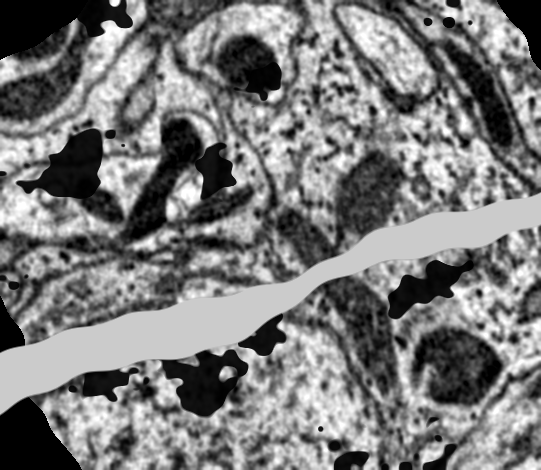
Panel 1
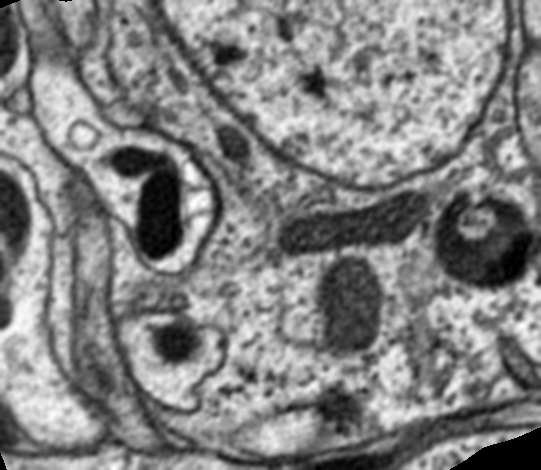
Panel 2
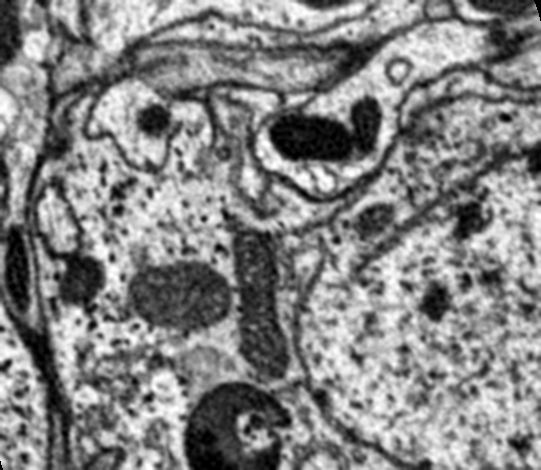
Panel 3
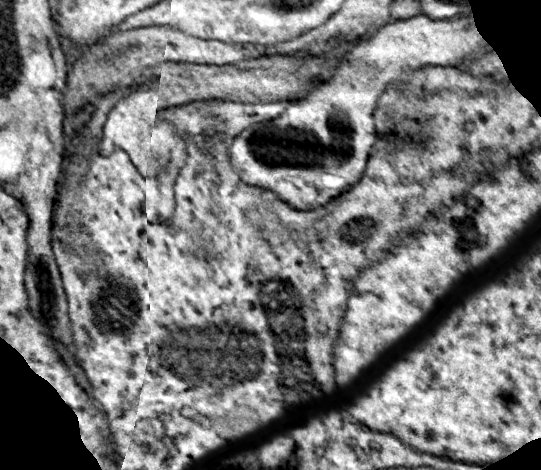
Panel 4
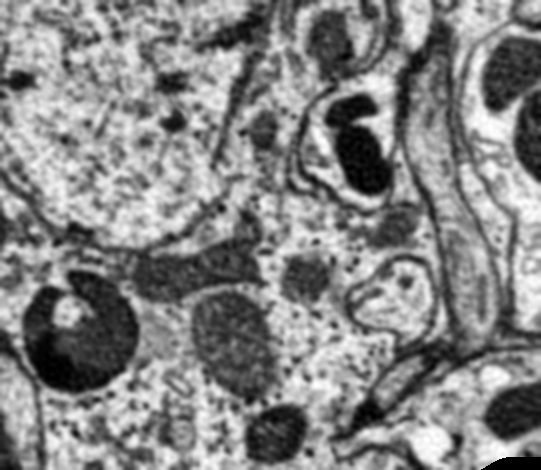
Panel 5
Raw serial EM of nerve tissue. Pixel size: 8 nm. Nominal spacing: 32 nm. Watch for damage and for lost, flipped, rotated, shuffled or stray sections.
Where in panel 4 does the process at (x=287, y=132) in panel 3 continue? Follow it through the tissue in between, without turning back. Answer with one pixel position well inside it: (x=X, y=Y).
(x=321, y=138)

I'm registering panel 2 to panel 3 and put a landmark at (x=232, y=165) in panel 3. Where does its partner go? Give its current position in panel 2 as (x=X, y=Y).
(x=190, y=292)

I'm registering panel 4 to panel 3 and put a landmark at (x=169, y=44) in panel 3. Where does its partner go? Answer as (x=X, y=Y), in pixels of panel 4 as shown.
(x=140, y=31)

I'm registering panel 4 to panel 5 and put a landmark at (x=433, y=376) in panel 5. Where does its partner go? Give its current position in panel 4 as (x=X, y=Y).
(x=66, y=129)

